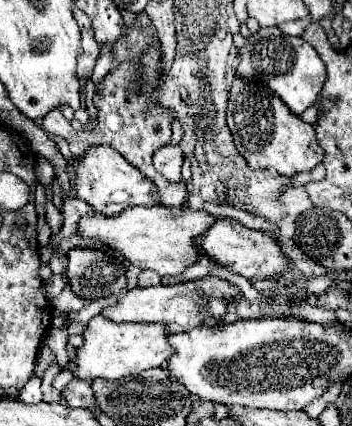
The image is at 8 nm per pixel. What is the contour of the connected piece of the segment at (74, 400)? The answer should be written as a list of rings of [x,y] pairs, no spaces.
[[[73,378],[69,388],[63,392],[63,398],[71,408],[97,408],[91,382],[85,382],[85,380]]]

